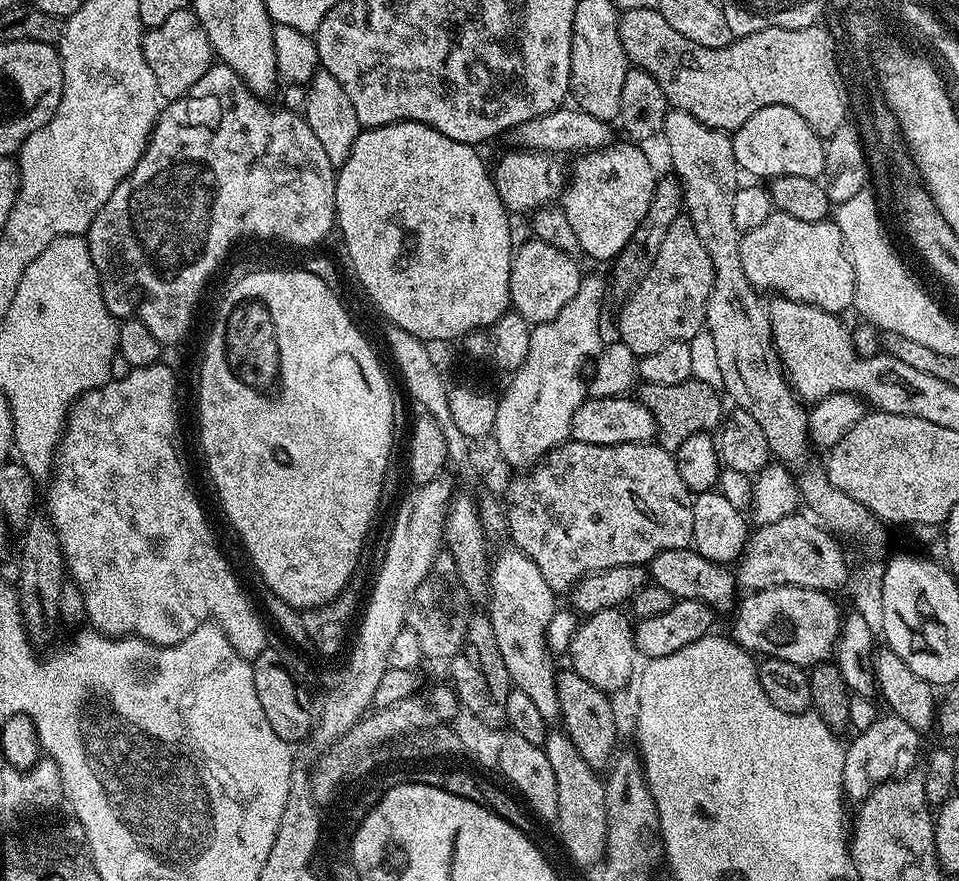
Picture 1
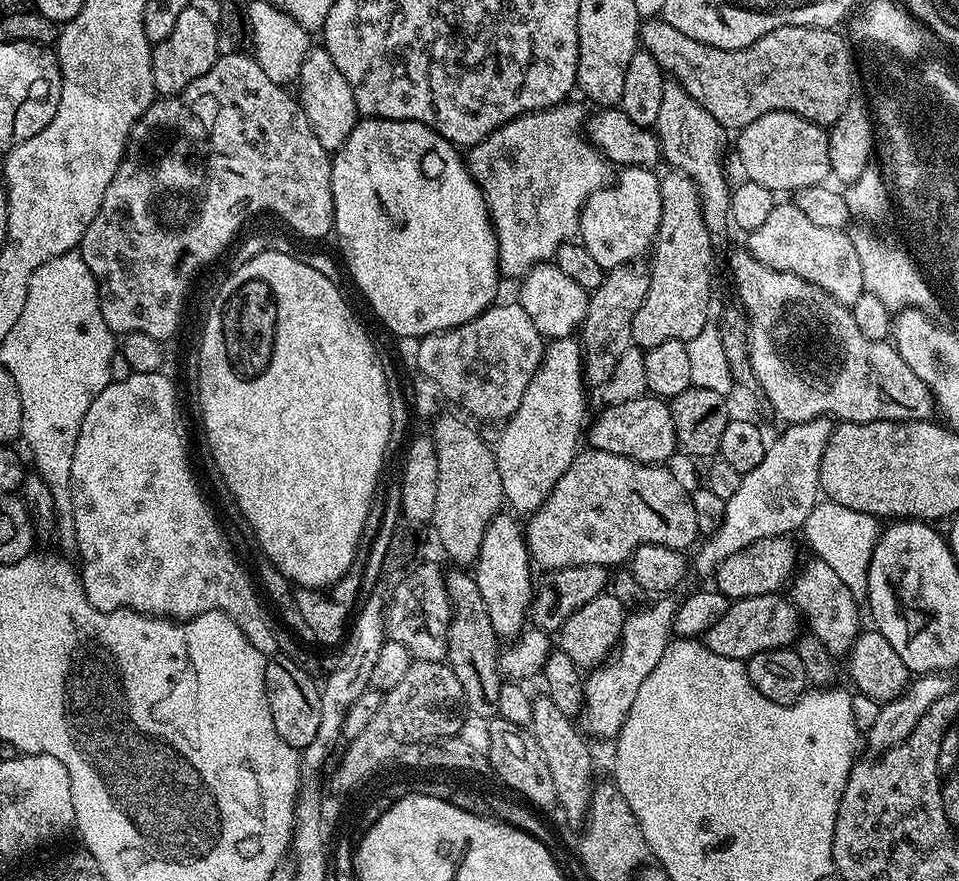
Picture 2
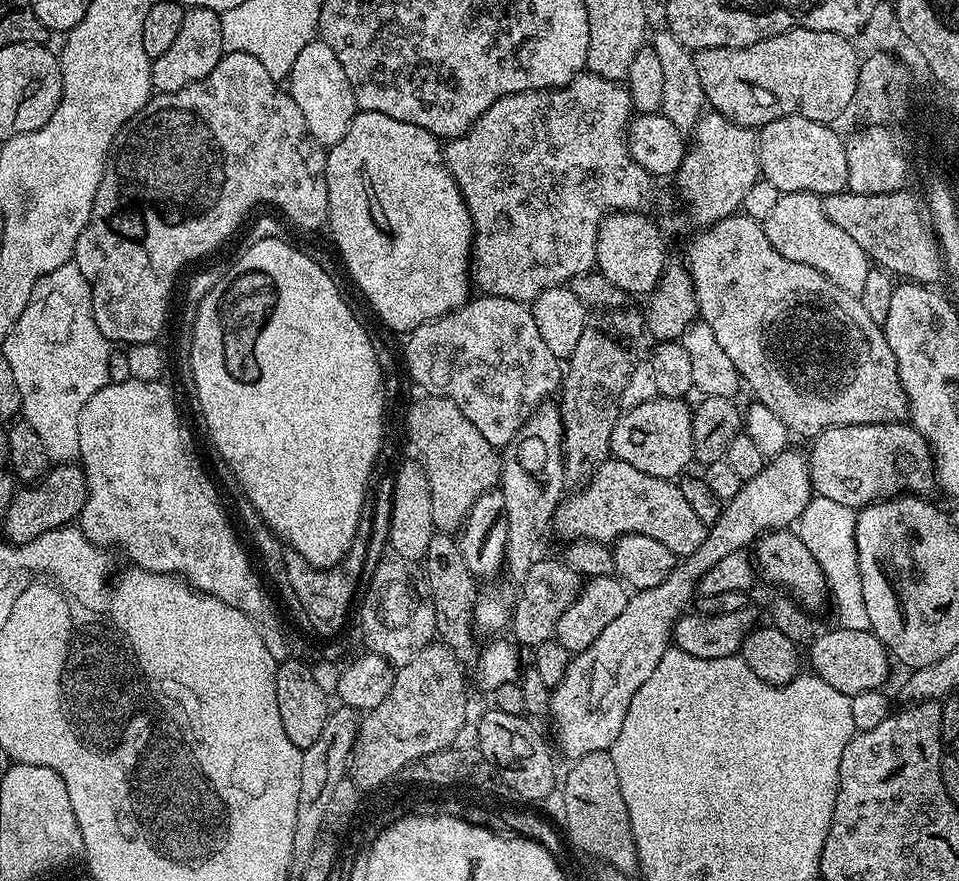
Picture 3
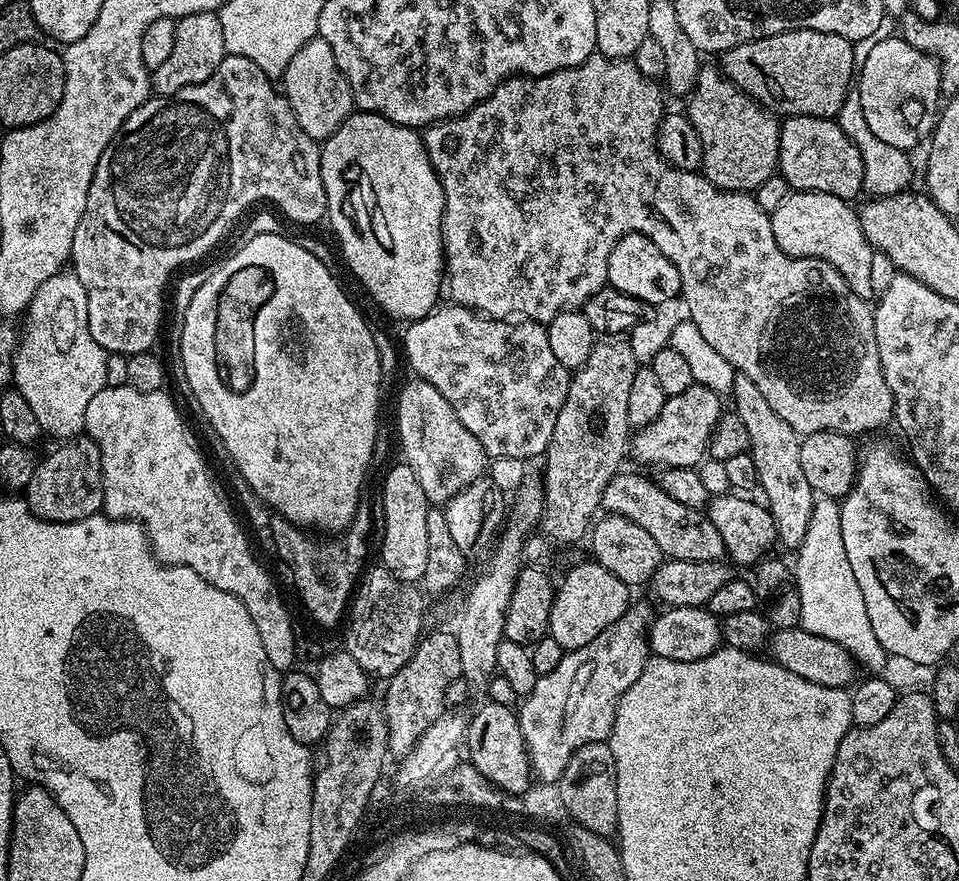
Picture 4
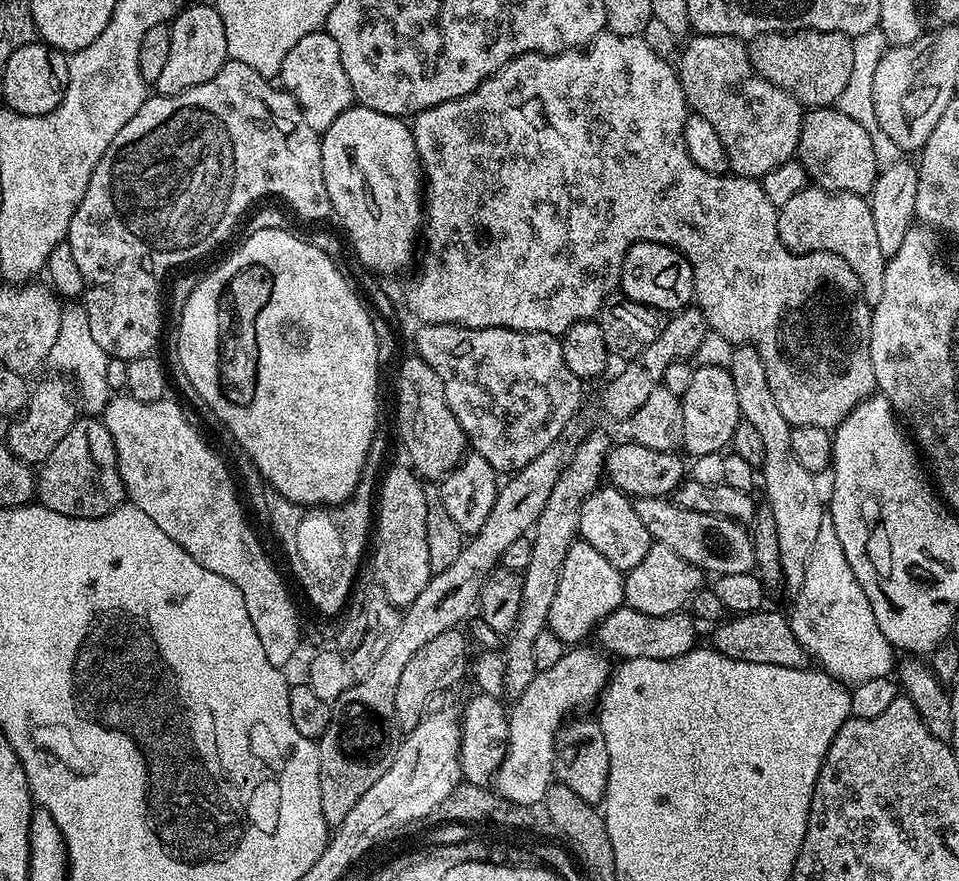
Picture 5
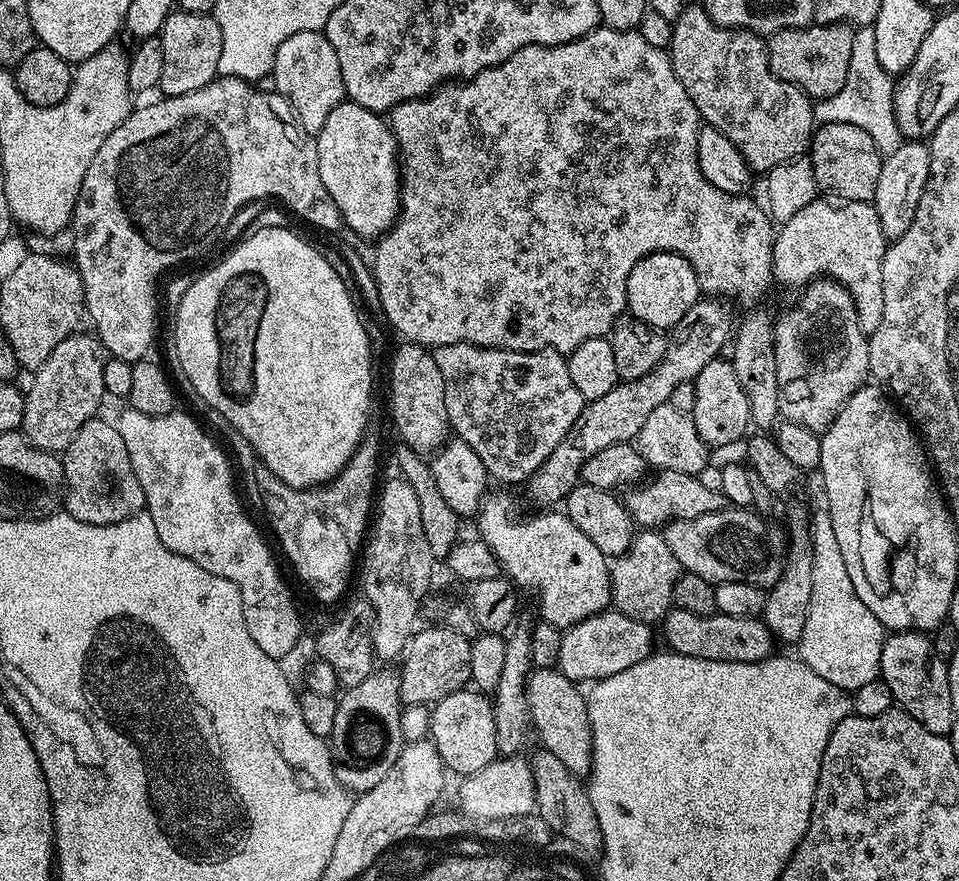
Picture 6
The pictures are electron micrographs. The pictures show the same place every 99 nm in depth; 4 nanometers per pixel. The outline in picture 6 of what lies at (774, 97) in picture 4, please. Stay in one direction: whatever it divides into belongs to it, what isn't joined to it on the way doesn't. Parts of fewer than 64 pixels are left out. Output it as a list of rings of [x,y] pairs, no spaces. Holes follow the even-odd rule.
[[[809,24],[806,28],[783,28],[767,37],[768,65],[778,78],[798,86],[813,101],[823,102],[842,89],[850,67],[850,50],[853,49],[855,31],[847,24]]]

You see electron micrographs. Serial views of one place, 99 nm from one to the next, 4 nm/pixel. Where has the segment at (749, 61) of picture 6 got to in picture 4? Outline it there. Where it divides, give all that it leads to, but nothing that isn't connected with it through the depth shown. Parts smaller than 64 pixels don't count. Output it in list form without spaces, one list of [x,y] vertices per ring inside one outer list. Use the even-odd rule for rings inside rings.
[[[705,63],[696,85],[687,97],[688,121],[702,138],[702,174],[716,188],[729,192],[755,193],[766,178],[777,175],[780,166],[780,126],[777,113],[771,112],[754,97],[747,96],[728,81],[719,67]]]

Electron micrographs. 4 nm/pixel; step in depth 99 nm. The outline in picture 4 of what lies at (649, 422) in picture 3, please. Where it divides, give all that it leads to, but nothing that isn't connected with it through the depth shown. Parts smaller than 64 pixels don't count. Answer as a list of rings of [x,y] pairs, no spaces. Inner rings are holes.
[[[692,383],[690,390],[665,399],[658,418],[645,428],[635,429],[630,440],[630,456],[644,464],[660,464],[664,468],[696,468],[705,459],[708,442],[720,421],[722,396],[706,386]]]

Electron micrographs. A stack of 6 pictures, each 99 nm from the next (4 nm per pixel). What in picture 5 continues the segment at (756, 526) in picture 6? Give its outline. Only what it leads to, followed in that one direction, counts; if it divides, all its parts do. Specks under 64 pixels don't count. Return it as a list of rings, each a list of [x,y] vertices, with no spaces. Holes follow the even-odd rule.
[[[658,496],[636,500],[635,506],[638,518],[642,518],[642,526],[650,530],[653,541],[674,550],[678,558],[698,566],[701,572],[717,577],[746,574],[756,568],[752,534],[741,521],[679,508],[671,499]]]

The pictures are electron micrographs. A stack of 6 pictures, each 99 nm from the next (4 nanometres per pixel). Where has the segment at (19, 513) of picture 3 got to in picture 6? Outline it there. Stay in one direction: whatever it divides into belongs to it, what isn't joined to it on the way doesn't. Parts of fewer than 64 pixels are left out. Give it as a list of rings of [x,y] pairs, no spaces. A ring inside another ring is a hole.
[[[100,419],[88,420],[62,453],[62,504],[78,522],[106,526],[145,511],[145,506],[142,482],[138,482],[138,474],[130,466],[130,454],[126,451],[126,442],[122,442],[119,427],[113,421],[111,424]]]

